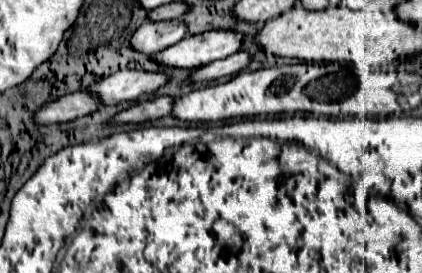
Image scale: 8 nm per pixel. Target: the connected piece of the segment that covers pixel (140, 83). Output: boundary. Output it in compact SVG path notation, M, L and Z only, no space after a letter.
M120 70L98 84L90 86L94 94L100 94L104 104L118 104L124 100L138 100L140 96L154 94L158 88L168 84L166 72L144 72L144 70Z

